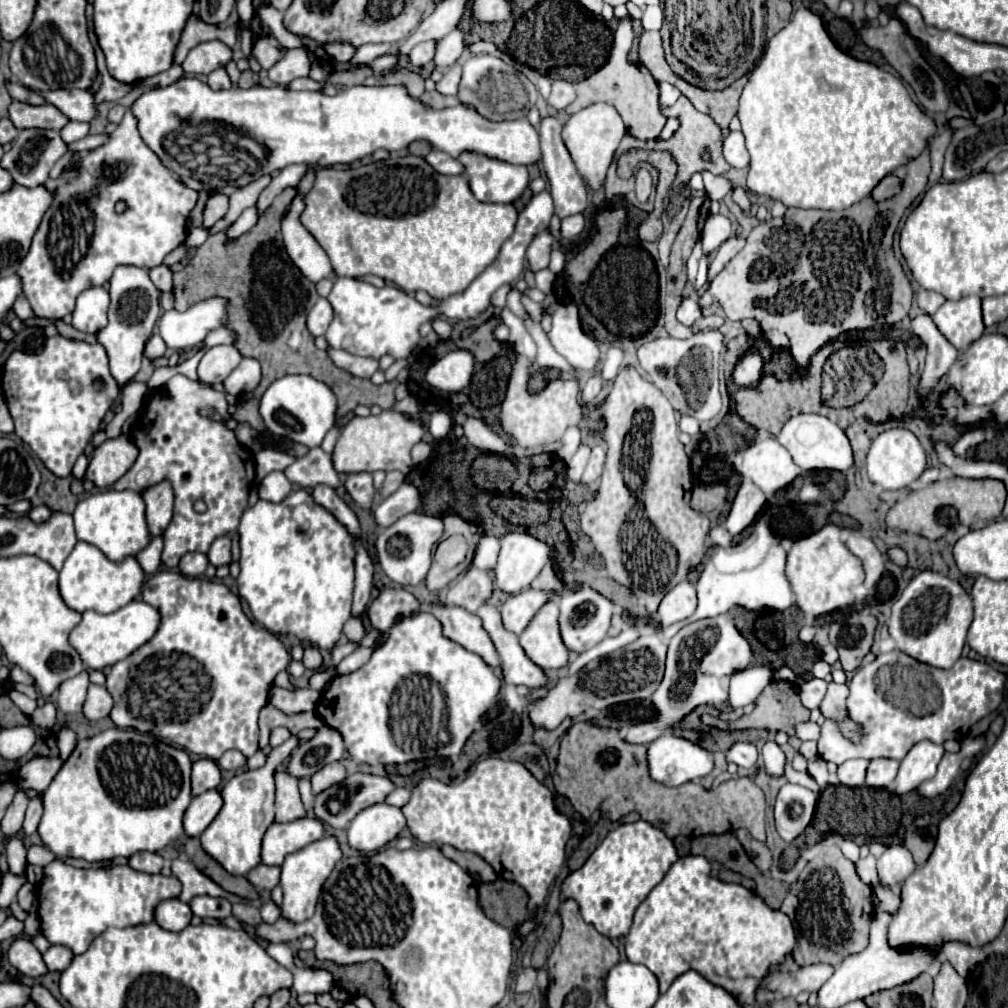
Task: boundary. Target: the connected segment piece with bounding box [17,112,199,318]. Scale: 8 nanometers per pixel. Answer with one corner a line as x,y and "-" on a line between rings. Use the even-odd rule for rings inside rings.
125,112
123,122
109,134
109,140
103,146
91,150
79,162
73,162
69,170
79,170
79,176
63,182
53,192
53,202
43,214
29,254
17,270
23,294
27,296
35,316
41,318
63,318
69,314
79,292
103,286
119,264
133,264
145,270
159,266
171,250
185,242
187,218
199,200
199,192
189,188
181,178
175,178
173,172
167,170
157,154
143,142
137,130
137,120
131,112
-
119,200
127,204
127,210
121,214
115,212
115,204

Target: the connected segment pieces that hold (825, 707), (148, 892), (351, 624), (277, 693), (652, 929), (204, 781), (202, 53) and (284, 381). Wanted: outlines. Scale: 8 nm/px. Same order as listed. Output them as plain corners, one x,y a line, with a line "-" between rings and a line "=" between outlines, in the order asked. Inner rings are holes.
829,682
825,700
821,702
821,714
827,720
835,720
839,724
839,730
851,738
853,742
857,742
857,734
855,732
855,724
851,724
851,718
847,714
847,696
849,696
849,686
847,684
837,684
837,682
=
51,862
45,866
45,878
39,886
39,916
41,916
41,930
45,938
51,944
63,944
73,950
73,954
83,954
89,944
105,932
109,926
125,928
125,926
137,926
147,924
153,920
153,910
161,900
177,898
181,892
181,882
173,876
161,876
161,874
145,874
135,872
129,866
115,866
111,870
85,870
85,868
73,868
63,862
=
351,616
345,623
343,633
345,633
347,639
350,640
348,644
352,642
359,642
367,635
361,618
358,619
353,616
=
273,686
271,694
269,694
269,702
287,712
287,714
295,714
295,712
307,712
307,710
313,710
317,700
319,700
321,692
313,692
313,690
285,690
285,688
279,688
279,686
=
703,856
679,858
635,910
631,932
625,938
625,954
629,962
643,964
655,974
659,994
667,992
679,974
697,970
711,984
731,992
741,1006
747,1006
755,1000
755,990
769,968
791,954
795,946
793,924
783,912
771,910
755,892
721,882
709,876
709,870
=
201,758
193,762
193,776
191,776
193,796
199,796
211,788
217,788
219,782
221,782
221,770
215,760
=
211,40
201,42
193,50
189,50
185,62
181,64
185,74
211,74
217,68
223,68
231,60
231,48
223,42
=
283,376
265,390
259,414
269,432
305,444
307,448
317,448
335,424
335,408
335,394
323,382
311,376

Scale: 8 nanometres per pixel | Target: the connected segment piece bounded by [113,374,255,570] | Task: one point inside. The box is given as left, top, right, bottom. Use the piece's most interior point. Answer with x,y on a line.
202,459

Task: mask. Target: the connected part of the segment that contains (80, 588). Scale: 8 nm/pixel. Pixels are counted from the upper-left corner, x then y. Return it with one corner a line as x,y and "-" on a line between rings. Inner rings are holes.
77,542
59,572
59,592
63,602
75,612
83,614
85,610
95,610
101,614
109,614
127,606
141,592
143,580
145,574
133,556
121,562
111,562
95,546

